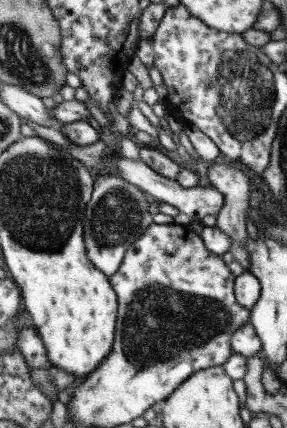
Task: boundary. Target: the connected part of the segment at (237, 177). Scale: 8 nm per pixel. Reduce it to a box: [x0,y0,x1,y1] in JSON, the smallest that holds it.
[204,162,252,271]

